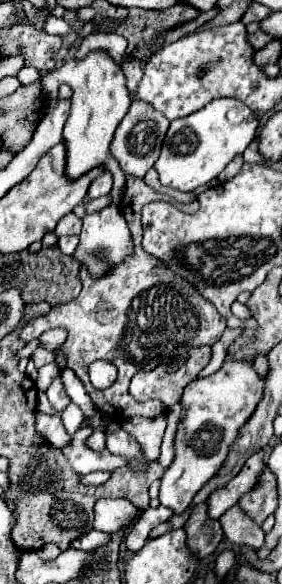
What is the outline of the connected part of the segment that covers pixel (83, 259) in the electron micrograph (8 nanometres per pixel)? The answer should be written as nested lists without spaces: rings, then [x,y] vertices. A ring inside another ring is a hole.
[[[107,206],[95,214],[87,214],[83,218],[83,230],[79,234],[77,250],[73,252],[73,258],[79,262],[81,268],[85,268],[93,278],[101,278],[109,274],[109,270],[123,262],[127,256],[133,254],[133,238],[129,232],[129,226],[125,218],[121,216],[121,210],[117,206]]]

